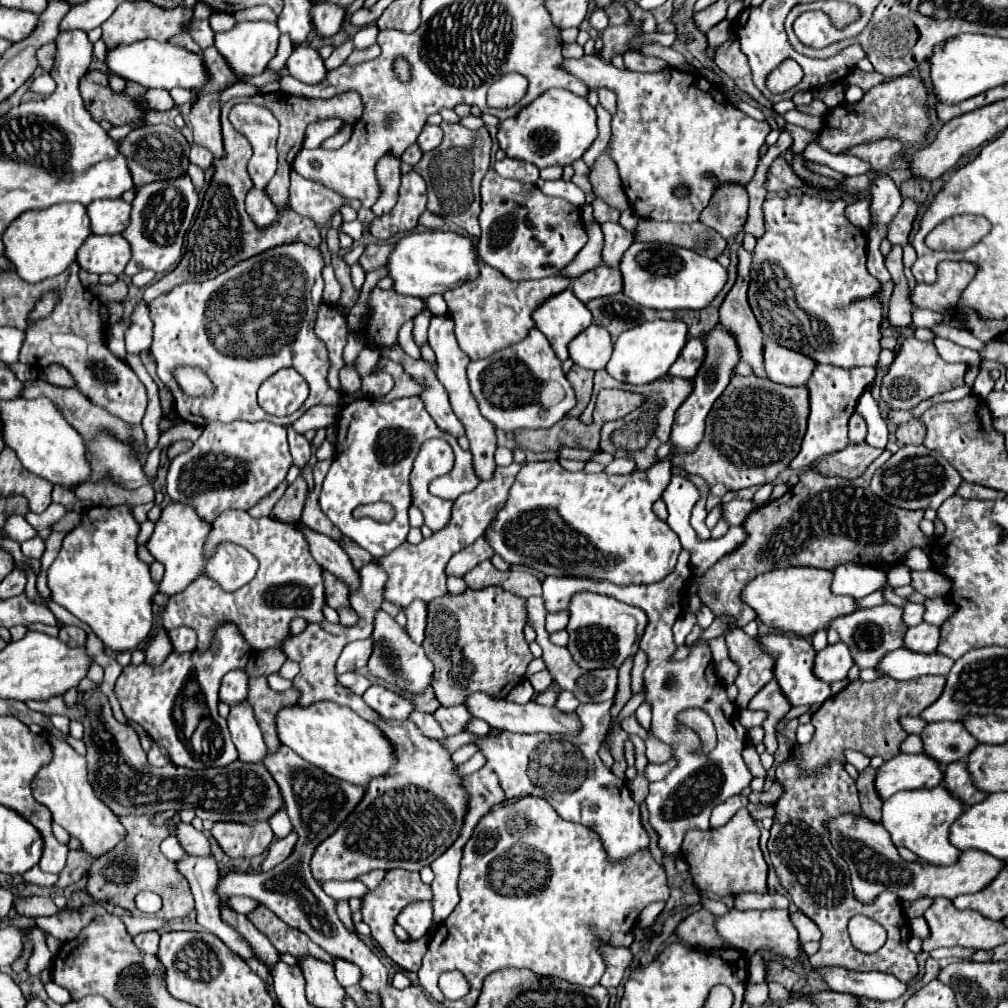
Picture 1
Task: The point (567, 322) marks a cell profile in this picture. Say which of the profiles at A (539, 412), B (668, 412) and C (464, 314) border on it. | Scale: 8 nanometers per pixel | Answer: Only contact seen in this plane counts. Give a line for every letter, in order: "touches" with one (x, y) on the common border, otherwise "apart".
A: touches (549, 344)
B: apart
C: touches (544, 302)

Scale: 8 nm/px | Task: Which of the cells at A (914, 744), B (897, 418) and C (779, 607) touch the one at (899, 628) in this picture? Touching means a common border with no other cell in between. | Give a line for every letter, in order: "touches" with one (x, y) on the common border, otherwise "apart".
A: apart
B: apart
C: touches (842, 616)

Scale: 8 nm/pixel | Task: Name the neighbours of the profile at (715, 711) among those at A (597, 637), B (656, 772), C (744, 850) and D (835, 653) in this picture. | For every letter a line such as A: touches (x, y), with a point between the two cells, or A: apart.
A: touches (617, 600)
B: touches (669, 771)
C: touches (686, 832)
D: apart

